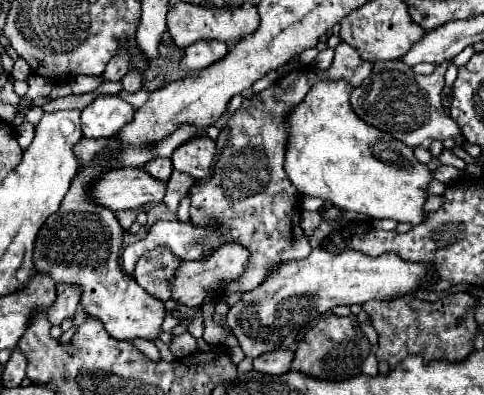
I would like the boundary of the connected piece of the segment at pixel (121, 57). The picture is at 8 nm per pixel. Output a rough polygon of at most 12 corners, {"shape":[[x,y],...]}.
{"shape":[[120,51],[102,73],[102,81],[120,81],[130,55]]}

